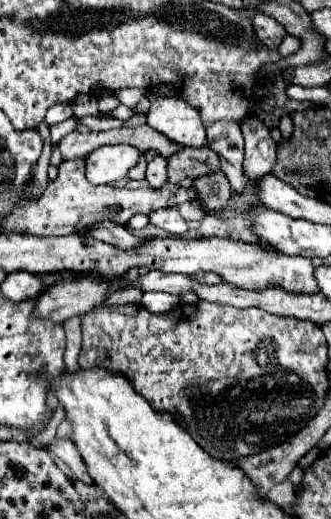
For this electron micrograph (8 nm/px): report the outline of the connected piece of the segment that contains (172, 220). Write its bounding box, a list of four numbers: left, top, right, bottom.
[150,209,188,237]

